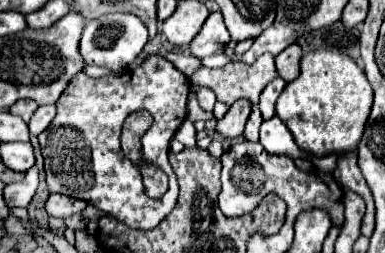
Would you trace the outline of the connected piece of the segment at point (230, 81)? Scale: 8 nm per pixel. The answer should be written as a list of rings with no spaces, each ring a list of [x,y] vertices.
[[[265,53],[265,55],[261,55],[253,65],[227,63],[227,65],[221,67],[221,69],[207,69],[207,67],[201,67],[201,69],[199,69],[197,73],[193,73],[189,79],[191,79],[191,83],[195,83],[195,85],[209,87],[209,89],[217,95],[217,101],[221,101],[221,103],[225,103],[227,107],[231,107],[237,99],[249,99],[251,105],[257,105],[261,91],[263,91],[265,85],[267,85],[269,81],[273,81],[275,77],[277,77],[277,71],[275,71],[273,55]]]

